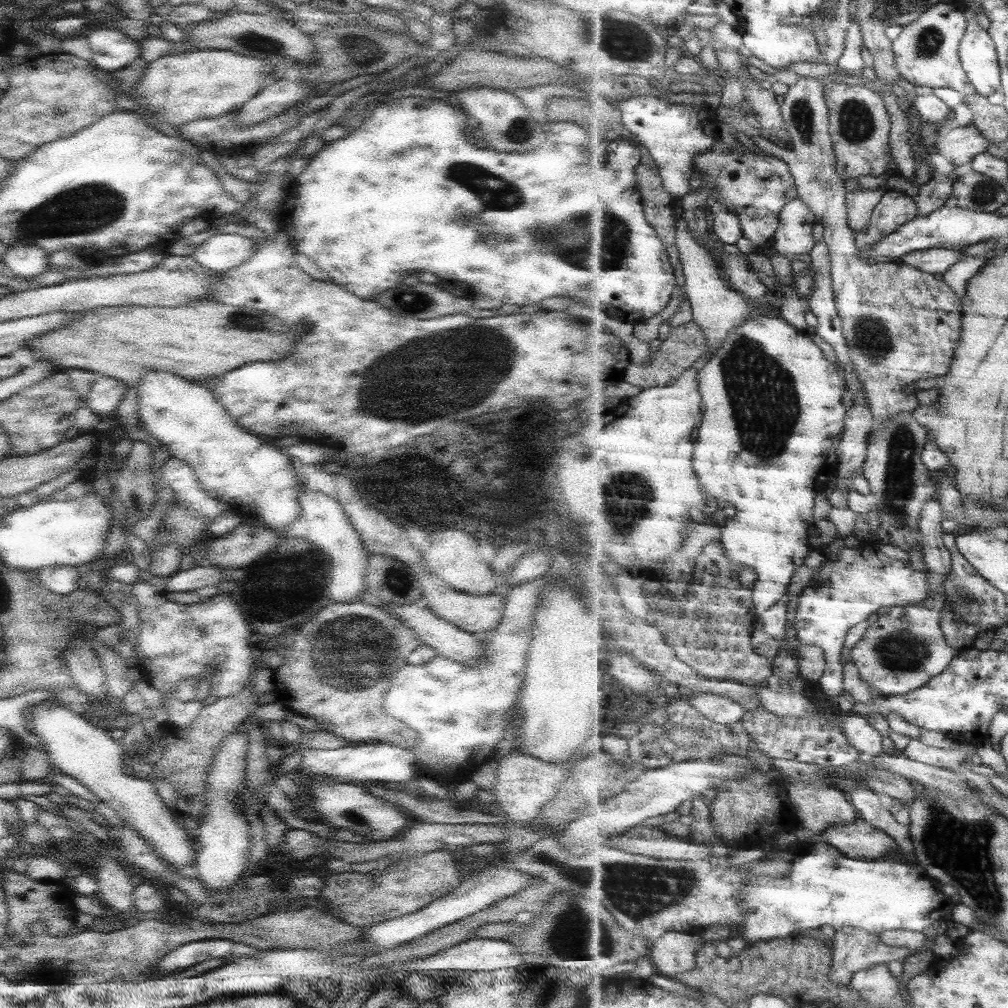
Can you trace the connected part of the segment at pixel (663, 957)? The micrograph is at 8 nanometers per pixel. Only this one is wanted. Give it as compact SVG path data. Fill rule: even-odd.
M677 931L668 932L651 943L648 958L655 972L675 979L677 975L694 971L697 968L697 954L699 946L703 943L703 939L697 935Z

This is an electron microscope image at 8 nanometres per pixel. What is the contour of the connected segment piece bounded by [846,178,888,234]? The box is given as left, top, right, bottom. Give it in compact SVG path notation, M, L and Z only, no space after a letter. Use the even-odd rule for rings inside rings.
M856 178L846 180L848 219L850 227L856 232L864 231L872 218L875 207L888 191L887 185L878 189L862 189Z

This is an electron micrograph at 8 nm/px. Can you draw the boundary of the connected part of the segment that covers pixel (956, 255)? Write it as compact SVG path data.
M928 248L924 251L915 251L893 260L897 263L907 264L923 269L929 274L944 274L951 266L965 258L963 248Z

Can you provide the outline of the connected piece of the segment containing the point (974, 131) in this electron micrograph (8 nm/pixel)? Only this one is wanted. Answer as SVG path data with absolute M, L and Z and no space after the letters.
M971 124L965 127L943 126L937 132L936 150L956 166L969 164L978 155L991 147L981 131Z

